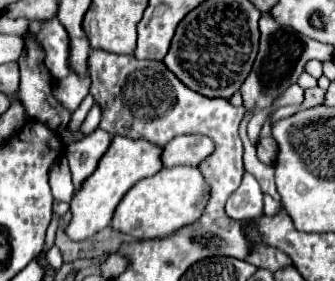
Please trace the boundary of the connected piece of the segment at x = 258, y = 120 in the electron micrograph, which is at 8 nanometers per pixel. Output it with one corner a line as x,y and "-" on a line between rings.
272,108
260,110
253,115
250,122
248,123
247,135
254,146
256,146
260,131
271,112

